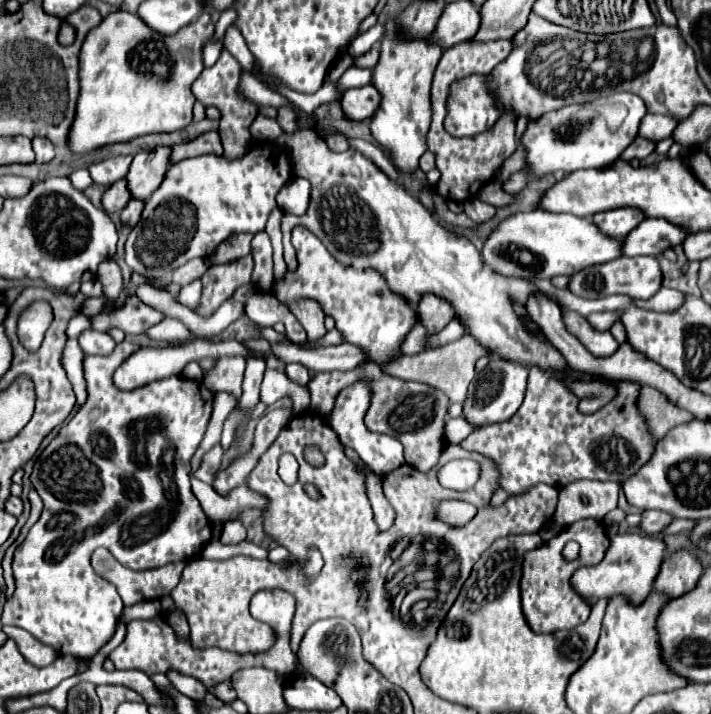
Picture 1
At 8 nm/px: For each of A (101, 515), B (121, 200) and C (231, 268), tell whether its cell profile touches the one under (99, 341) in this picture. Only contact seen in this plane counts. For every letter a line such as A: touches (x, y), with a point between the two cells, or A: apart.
A: touches (102, 354)
B: apart
C: apart

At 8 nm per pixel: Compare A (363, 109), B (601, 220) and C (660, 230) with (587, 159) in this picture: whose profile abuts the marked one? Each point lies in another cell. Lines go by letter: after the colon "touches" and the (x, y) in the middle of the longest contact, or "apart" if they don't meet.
A: apart
B: apart
C: apart

